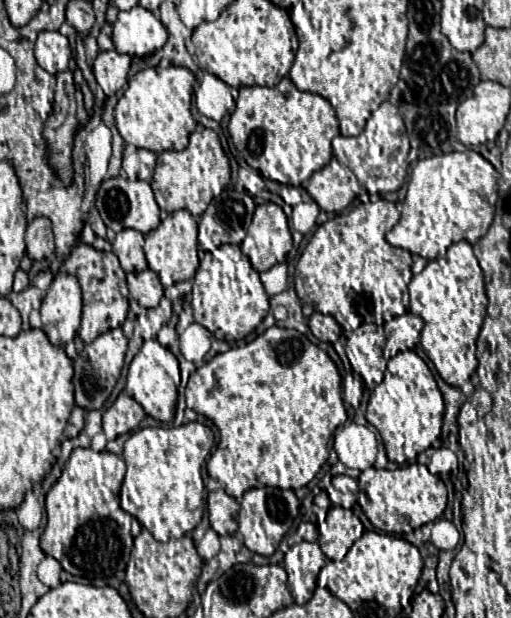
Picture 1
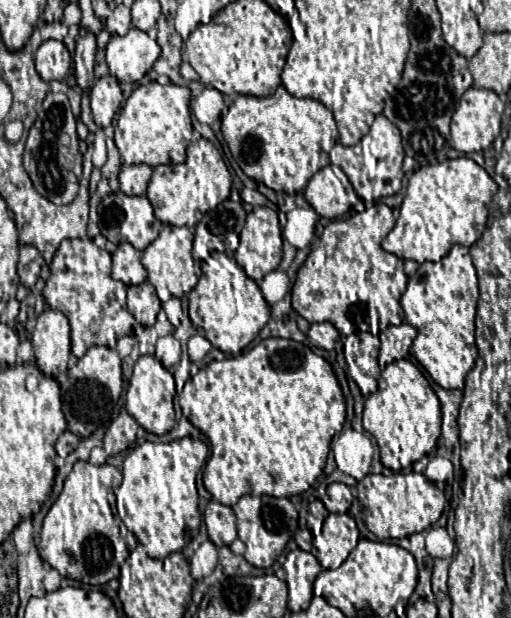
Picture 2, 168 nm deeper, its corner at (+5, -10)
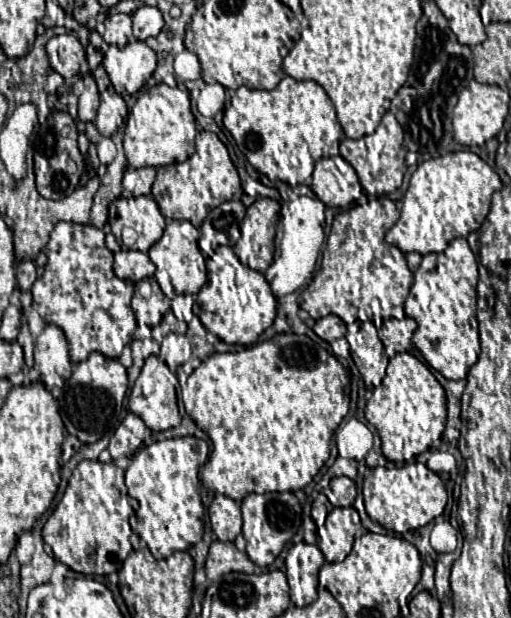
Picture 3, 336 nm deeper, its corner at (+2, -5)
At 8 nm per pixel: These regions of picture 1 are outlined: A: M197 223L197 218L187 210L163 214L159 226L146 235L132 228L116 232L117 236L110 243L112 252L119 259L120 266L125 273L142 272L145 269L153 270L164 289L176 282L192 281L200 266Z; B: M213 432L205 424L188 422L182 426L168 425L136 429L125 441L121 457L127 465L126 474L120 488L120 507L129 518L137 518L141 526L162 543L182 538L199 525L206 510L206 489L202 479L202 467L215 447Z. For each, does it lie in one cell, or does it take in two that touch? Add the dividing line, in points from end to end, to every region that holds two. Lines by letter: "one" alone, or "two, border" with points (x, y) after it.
A: two, border (144, 235), (142, 250), (148, 268)
B: one

